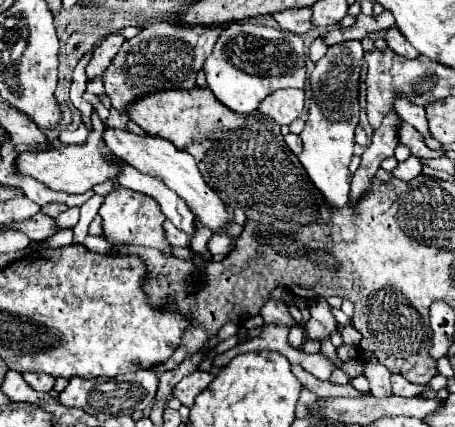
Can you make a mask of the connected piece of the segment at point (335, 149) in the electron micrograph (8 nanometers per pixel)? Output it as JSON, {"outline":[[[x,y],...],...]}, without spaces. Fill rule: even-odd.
{"outline":[[[360,40],[340,42],[328,48],[326,56],[316,62],[316,68],[310,74],[310,106],[306,128],[300,138],[304,150],[298,156],[308,178],[320,190],[324,202],[332,208],[348,204],[350,194],[350,172],[348,164],[354,148],[354,128],[358,124],[358,76],[362,68],[362,44]]]}

